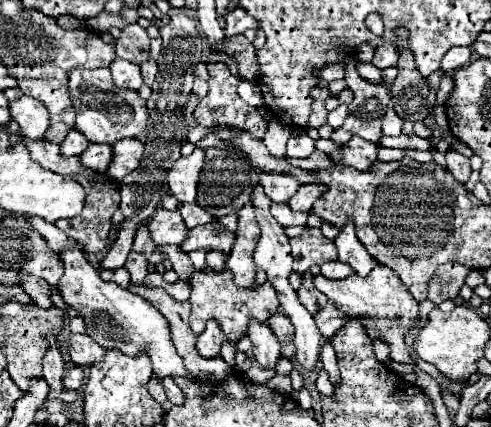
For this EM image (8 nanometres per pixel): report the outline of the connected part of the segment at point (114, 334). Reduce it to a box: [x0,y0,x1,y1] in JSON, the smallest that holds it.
[58,250,194,380]

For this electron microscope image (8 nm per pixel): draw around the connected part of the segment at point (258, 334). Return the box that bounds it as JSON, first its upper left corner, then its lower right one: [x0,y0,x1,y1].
[248,322,280,368]

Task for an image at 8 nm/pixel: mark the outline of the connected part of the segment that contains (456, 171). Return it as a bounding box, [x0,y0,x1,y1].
[446,152,472,184]

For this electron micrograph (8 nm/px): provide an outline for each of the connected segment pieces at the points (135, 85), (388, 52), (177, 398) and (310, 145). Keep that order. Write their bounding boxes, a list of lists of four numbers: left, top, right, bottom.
[[110,58,144,90],[372,44,398,70],[162,380,184,405],[286,134,314,158]]

